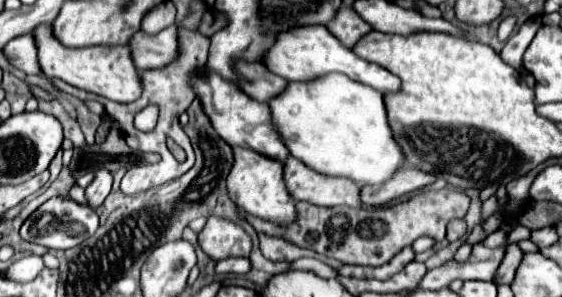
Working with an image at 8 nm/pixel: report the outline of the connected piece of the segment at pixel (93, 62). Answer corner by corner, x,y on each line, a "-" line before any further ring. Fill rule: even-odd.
37,26
33,30
33,38
37,40
37,58
41,64
41,72
47,78
65,80
71,86
77,86
85,92
109,98
113,102
133,102
141,96
141,78
131,60
129,48
65,48
57,44
51,26

